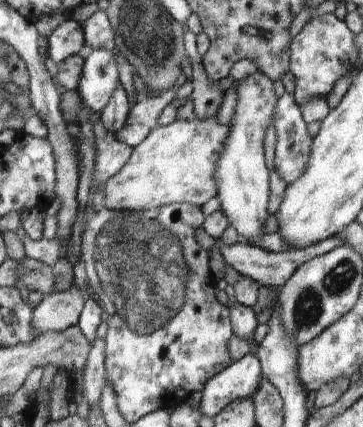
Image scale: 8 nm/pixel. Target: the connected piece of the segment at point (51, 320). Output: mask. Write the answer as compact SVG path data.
M87 285L77 286L68 291L58 292L46 297L46 299L34 310L33 326L40 332L39 335L51 331L66 331L71 327L79 325L84 304L91 297Z

